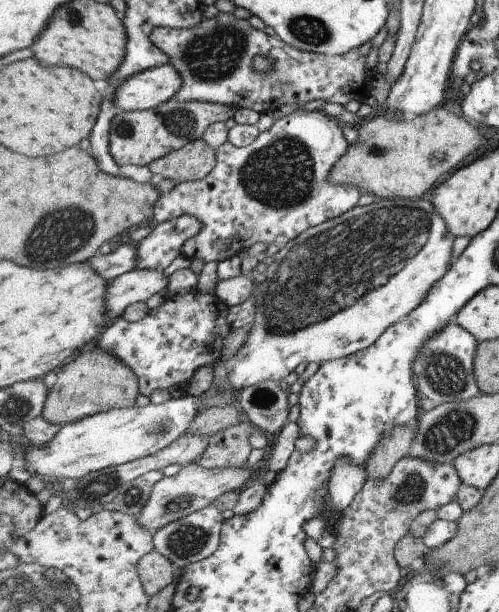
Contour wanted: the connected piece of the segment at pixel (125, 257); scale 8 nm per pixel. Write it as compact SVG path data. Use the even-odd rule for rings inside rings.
M130 239L125 240L117 246L117 249L113 248L110 254L98 254L97 257L92 257L89 263L101 277L111 281L135 269L137 245L138 242L132 242Z

